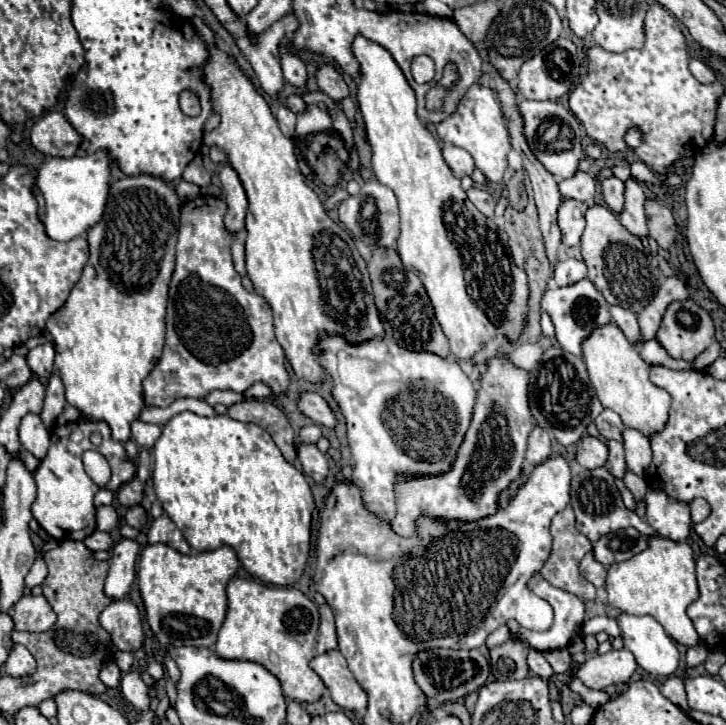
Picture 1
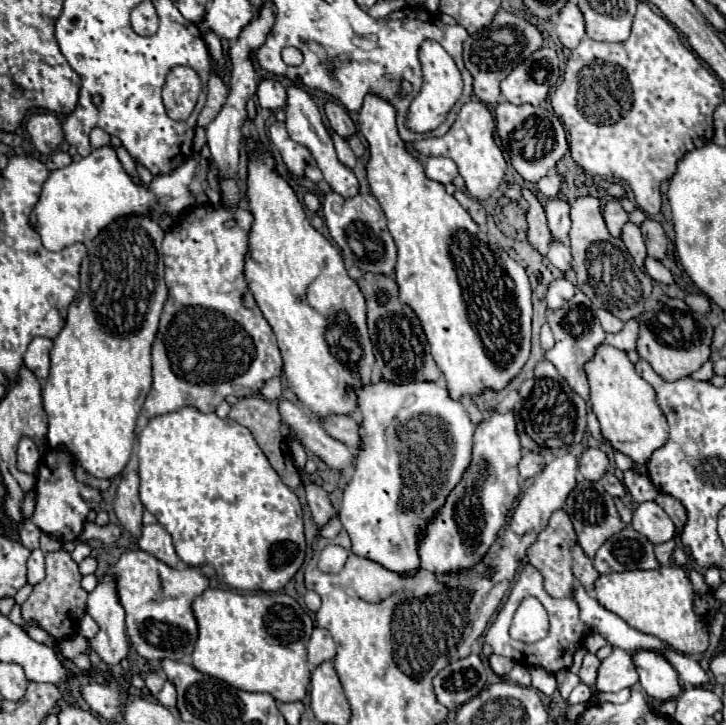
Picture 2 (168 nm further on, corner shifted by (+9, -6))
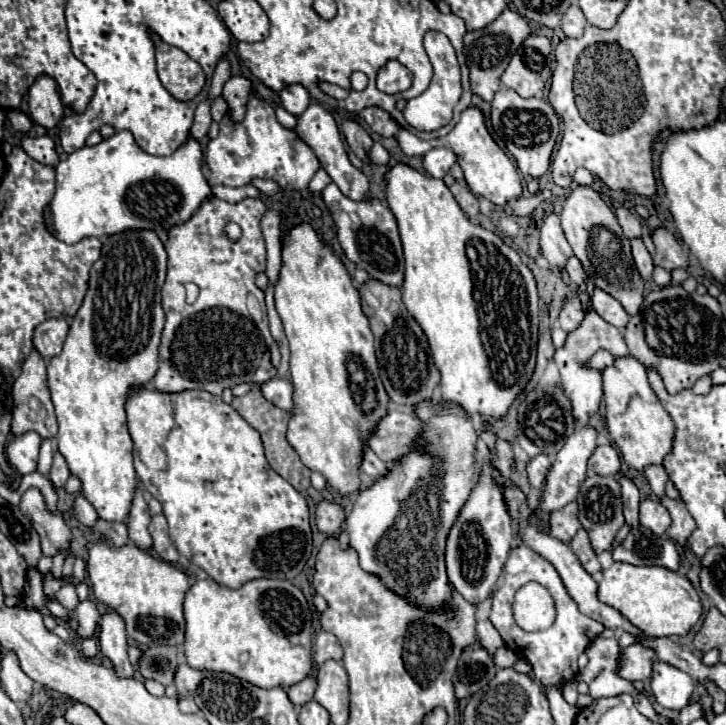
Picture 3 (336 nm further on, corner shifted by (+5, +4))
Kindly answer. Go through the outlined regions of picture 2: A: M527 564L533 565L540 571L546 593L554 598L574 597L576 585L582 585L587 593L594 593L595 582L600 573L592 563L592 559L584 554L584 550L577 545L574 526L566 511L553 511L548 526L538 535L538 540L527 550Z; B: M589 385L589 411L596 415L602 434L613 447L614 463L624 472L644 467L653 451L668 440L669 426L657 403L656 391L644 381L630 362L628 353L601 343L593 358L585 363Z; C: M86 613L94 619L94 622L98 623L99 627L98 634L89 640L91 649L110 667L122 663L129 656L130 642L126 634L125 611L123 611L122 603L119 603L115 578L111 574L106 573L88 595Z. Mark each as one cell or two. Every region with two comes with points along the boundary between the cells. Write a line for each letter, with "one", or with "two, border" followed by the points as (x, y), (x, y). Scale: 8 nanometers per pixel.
A: two, border (576, 545), (571, 549), (570, 553), (572, 558), (571, 571), (577, 583)
B: two, border (613, 448), (617, 448), (627, 454), (636, 467)
C: one

